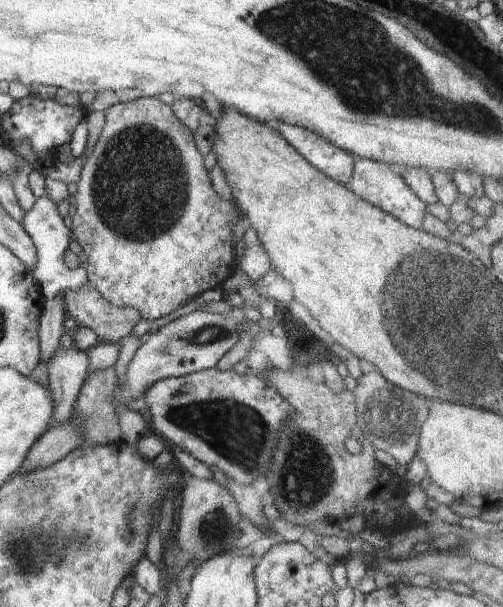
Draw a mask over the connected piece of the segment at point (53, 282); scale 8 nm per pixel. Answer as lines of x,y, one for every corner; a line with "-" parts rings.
47,196
36,199
33,208
27,211
20,220
23,230
29,235
34,242
36,248
37,262
31,270
31,274
35,279
35,284
39,288
39,292
46,298
47,303
60,296
64,290
76,291
88,281
85,270
71,270
64,263
64,254
67,247
74,247
69,234
71,228
69,221
66,221
59,215
57,205

